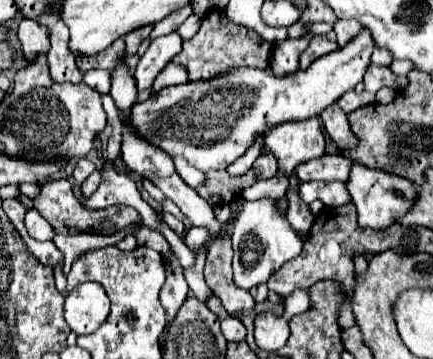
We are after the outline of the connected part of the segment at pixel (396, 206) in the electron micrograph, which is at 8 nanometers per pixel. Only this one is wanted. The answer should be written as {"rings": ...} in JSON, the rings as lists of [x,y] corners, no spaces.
{"rings":[[[353,163],[349,179],[345,185],[349,187],[351,201],[357,207],[359,225],[371,227],[371,229],[387,229],[389,225],[395,223],[397,217],[409,213],[409,209],[413,207],[413,203],[417,199],[413,183],[409,183],[405,177],[389,175],[389,173],[377,171],[377,169],[367,169],[359,163]]]}

